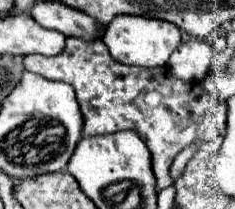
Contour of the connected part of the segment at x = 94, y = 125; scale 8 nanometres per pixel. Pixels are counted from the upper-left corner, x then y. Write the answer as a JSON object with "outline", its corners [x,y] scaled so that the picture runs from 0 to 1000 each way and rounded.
{"outline":[[[289,177],[264,254],[221,273],[128,254],[102,273],[102,321],[196,378],[272,388],[315,416],[357,560],[349,646],[451,646],[570,617],[647,732],[664,914],[732,885],[715,809],[740,751],[851,656],[860,589],[894,569],[919,512],[919,455],[860,435],[834,397],[723,368],[698,321],[613,330],[502,301],[468,273],[434,187],[357,196],[340,177]]]}

